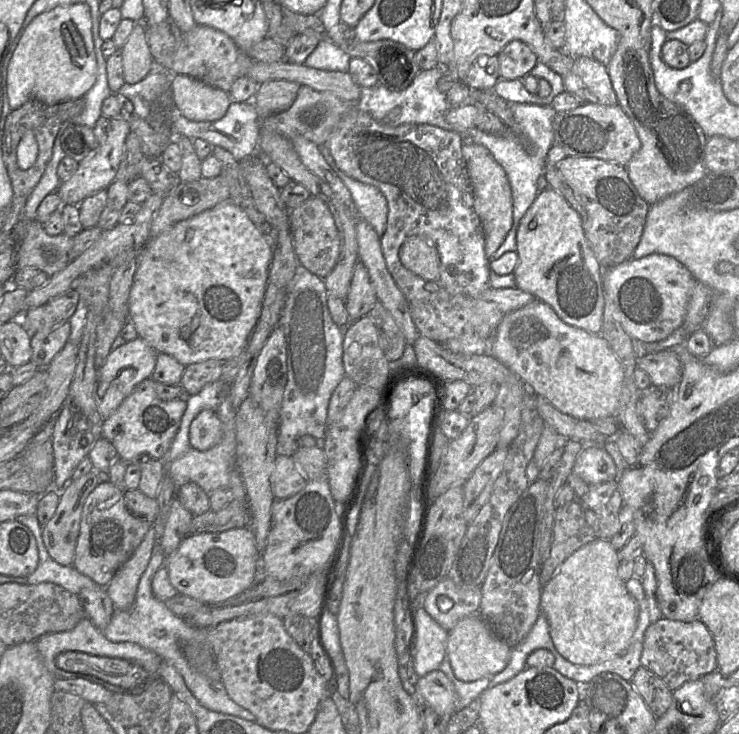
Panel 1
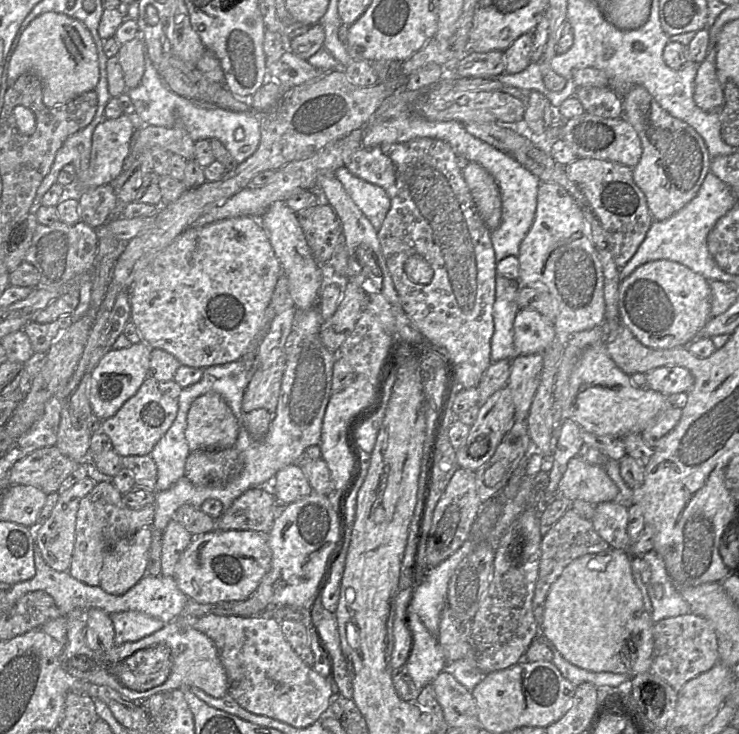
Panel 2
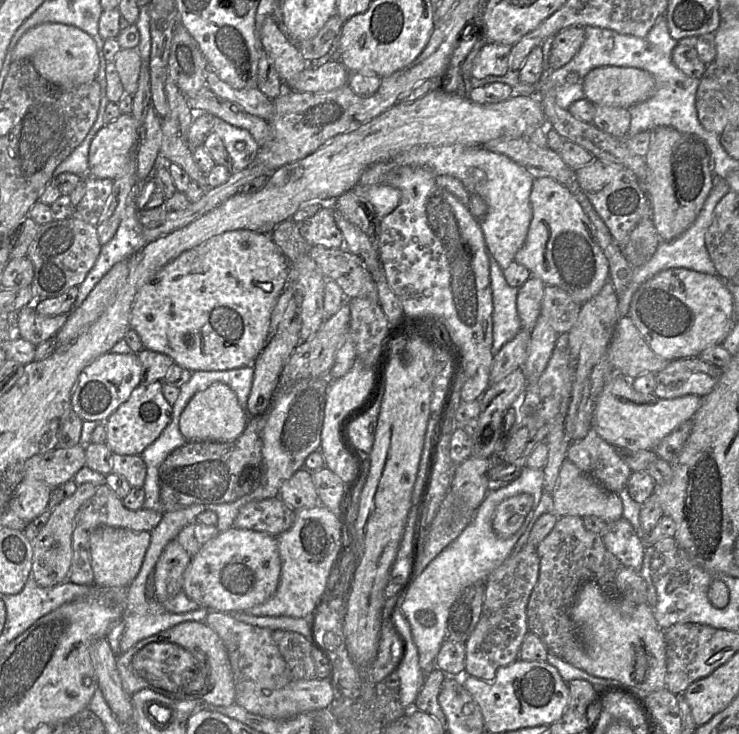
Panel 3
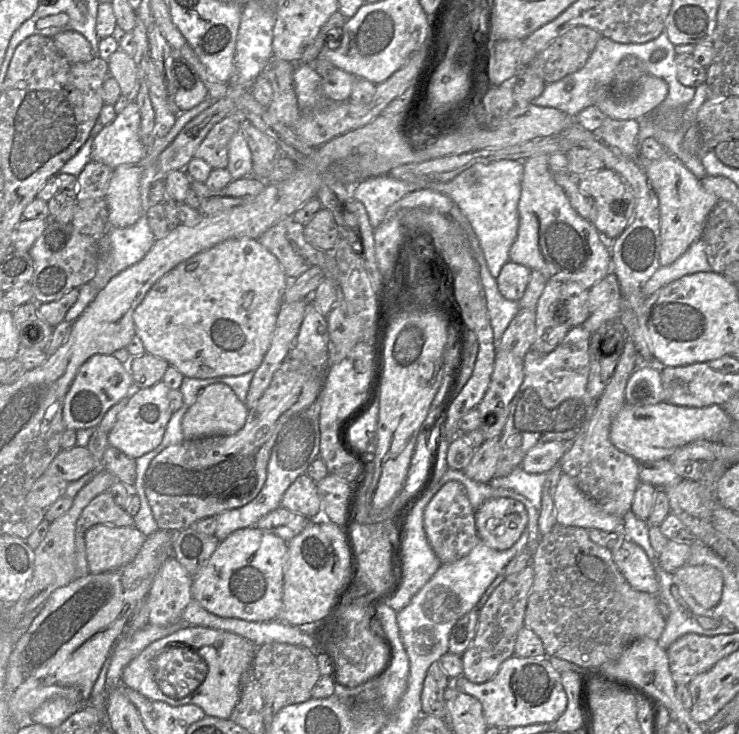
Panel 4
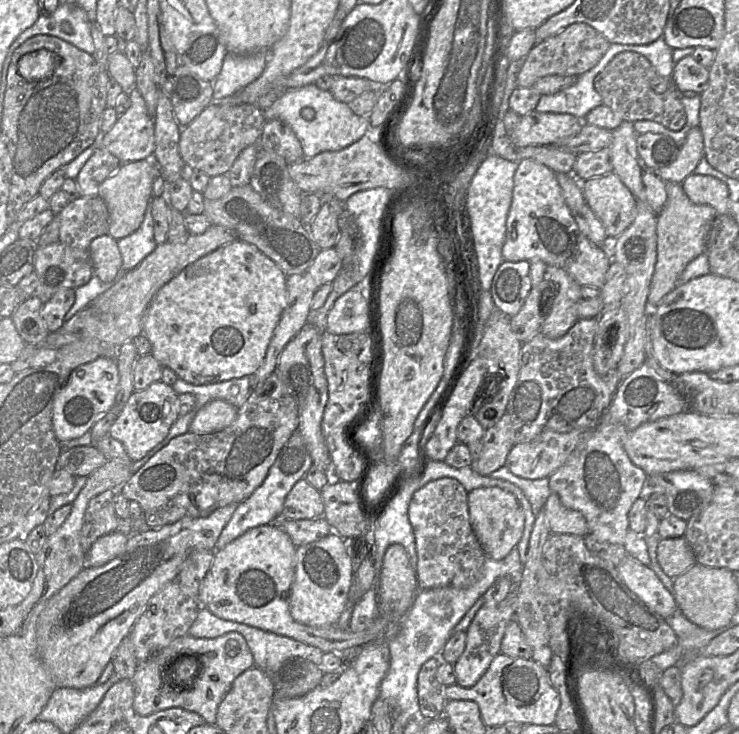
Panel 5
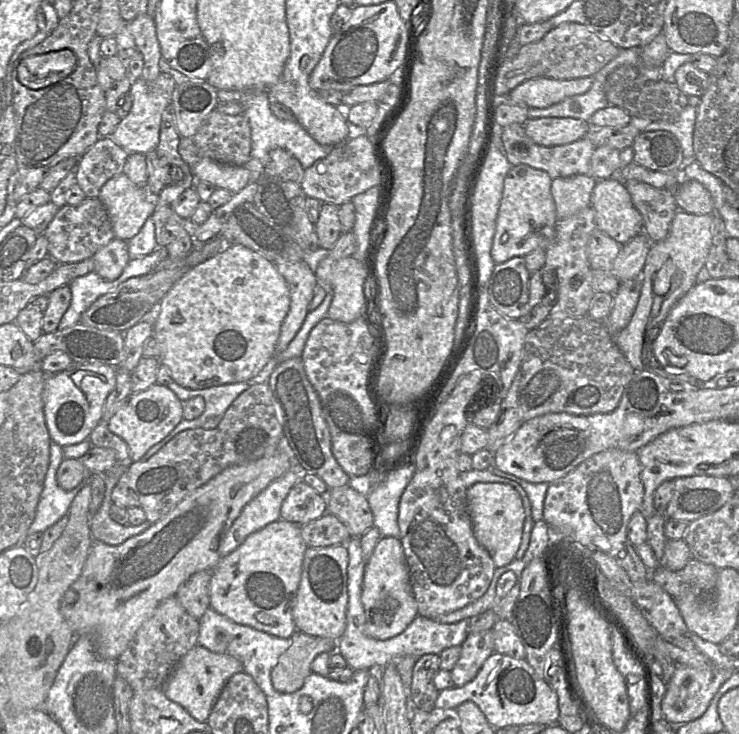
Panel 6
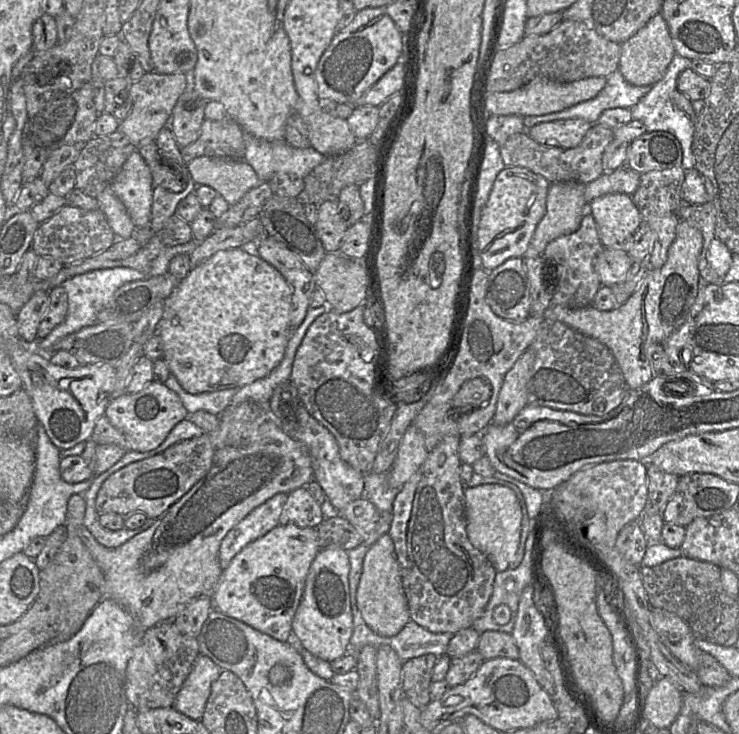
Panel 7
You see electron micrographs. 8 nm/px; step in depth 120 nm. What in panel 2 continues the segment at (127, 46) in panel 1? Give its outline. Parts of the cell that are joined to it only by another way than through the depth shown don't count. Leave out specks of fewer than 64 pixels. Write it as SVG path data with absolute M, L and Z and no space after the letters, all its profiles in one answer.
M141 36L120 45L117 53L123 71L126 89L136 88L145 68L145 44Z

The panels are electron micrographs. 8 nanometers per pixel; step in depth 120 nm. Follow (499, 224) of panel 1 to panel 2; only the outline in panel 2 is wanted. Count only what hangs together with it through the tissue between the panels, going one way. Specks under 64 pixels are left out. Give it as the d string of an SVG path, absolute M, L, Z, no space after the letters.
M463 161L462 174L478 213L490 231L496 229L502 216L502 202L497 182L476 162Z

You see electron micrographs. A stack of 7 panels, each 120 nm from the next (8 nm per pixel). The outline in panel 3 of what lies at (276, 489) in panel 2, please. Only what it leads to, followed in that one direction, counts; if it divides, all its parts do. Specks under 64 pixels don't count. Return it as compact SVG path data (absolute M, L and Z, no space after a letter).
M303 467L284 481L279 490L279 498L295 511L319 505L312 472Z

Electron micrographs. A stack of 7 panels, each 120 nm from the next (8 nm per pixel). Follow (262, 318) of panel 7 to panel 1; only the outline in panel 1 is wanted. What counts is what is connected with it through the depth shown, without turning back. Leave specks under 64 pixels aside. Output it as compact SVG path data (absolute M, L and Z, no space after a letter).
M227 200L188 219L179 221L155 238L150 238L140 252L129 296L130 322L144 341L158 353L174 357L183 366L210 359L227 361L241 354L258 323L262 301L266 291L269 269L273 259L272 241L253 223L248 215L234 202Z

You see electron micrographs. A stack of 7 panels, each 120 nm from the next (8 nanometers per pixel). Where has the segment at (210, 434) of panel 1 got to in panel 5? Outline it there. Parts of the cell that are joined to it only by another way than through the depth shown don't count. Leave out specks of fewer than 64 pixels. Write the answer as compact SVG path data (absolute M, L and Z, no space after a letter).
M222 400L204 405L193 418L189 431L195 434L211 434L230 426L237 416L238 408Z

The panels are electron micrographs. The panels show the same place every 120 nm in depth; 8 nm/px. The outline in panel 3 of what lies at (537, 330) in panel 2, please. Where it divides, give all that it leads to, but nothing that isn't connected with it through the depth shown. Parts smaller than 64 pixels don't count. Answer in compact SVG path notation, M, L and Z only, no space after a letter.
M531 276L518 290L517 312L526 330L532 331L540 316L545 286L541 279Z

